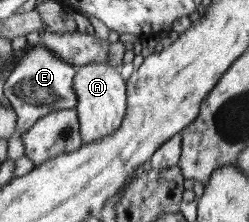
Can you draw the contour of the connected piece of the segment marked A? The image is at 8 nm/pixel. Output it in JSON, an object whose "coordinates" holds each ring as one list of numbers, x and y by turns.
{"coordinates":[[89,63,77,67,73,78,73,89,77,96,76,112,80,123,81,141,84,144,107,137,120,128,127,113,126,81,119,69,106,63]]}

